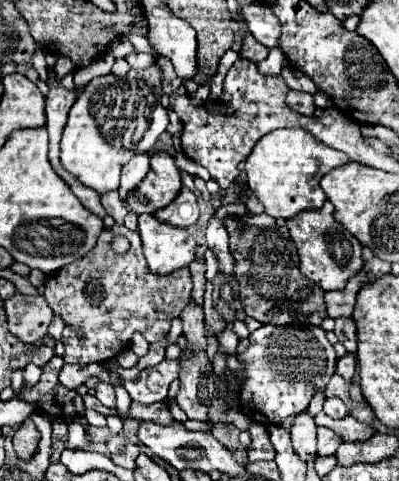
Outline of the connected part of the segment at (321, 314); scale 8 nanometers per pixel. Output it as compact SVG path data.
M226 215L222 221L226 223L236 259L236 281L240 285L238 297L248 317L272 325L320 325L328 317L324 291L300 273L296 245L286 227L248 227L242 225L234 215Z

